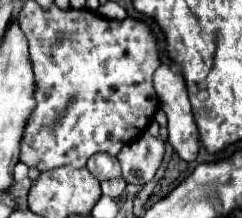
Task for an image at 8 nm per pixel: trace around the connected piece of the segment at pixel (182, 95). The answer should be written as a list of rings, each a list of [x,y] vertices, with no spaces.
[[[160,65],[154,73],[154,91],[160,109],[168,115],[168,141],[184,161],[194,161],[200,149],[196,123],[192,117],[188,93],[182,75],[168,65]]]

